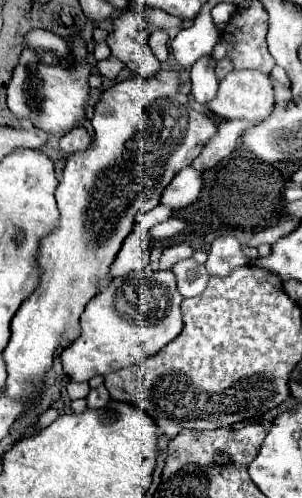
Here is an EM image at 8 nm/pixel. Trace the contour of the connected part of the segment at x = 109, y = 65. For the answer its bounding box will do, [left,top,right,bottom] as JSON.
[96,55,122,79]

